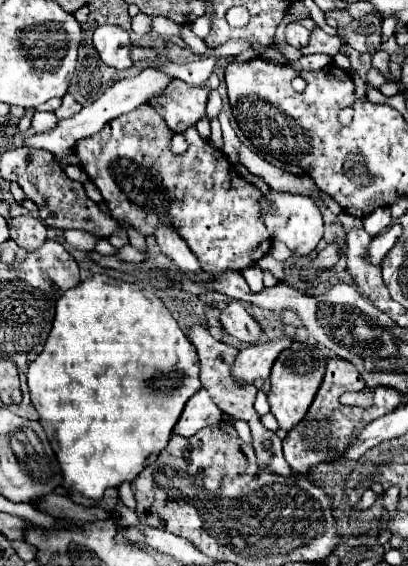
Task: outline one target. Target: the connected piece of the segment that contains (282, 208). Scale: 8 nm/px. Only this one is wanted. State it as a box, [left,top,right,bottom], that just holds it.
[260,191,324,255]

